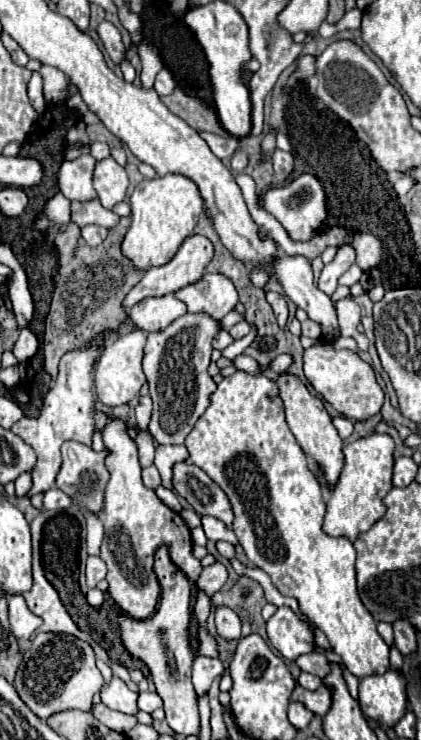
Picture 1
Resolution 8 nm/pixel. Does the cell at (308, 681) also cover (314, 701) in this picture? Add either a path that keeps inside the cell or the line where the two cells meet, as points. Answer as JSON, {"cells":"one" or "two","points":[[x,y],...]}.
{"cells":"two","points":[[297,685],[302,686],[302,688],[305,688],[306,690],[315,692],[318,688],[321,688],[323,684]]}

